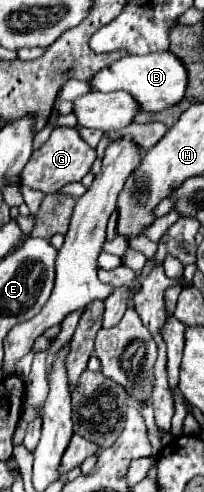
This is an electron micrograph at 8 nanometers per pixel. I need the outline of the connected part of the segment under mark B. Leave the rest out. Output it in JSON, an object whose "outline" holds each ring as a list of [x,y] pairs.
{"outline":[[[153,52],[145,56],[123,56],[121,60],[113,62],[111,66],[91,76],[89,86],[91,90],[99,92],[125,90],[135,98],[135,102],[143,112],[161,112],[169,106],[175,106],[183,98],[187,86],[187,74],[183,70],[183,64],[171,52]]]}

